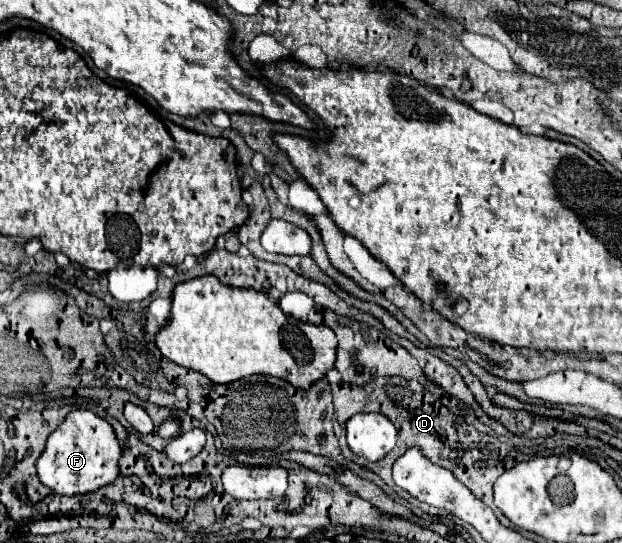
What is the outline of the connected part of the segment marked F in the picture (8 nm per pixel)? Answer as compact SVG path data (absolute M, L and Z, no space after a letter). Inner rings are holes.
M72 410L56 432L50 434L46 450L36 462L38 478L56 494L88 494L116 480L120 474L118 460L122 456L120 444L112 426L90 410Z

